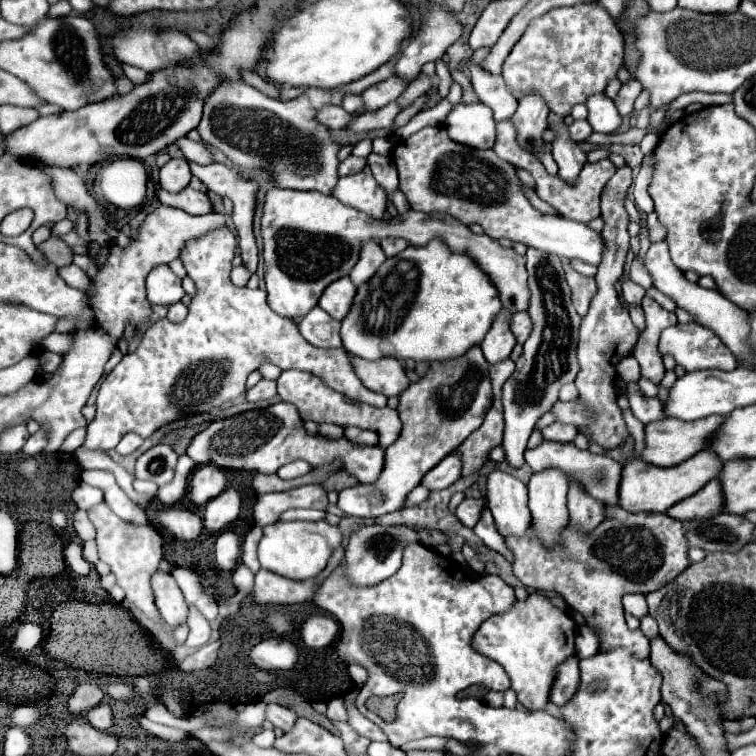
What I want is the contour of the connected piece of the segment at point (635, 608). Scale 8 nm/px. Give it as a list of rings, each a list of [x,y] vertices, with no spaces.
[[[629,593],[623,597],[623,607],[625,611],[629,611],[635,617],[643,617],[647,613],[647,603],[645,603],[645,595],[637,595],[637,593]]]

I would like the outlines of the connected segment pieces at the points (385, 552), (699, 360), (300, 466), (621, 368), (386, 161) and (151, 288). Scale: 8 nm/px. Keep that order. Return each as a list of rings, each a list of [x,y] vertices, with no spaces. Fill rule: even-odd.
[[[371,525],[371,527],[361,527],[357,529],[349,545],[345,549],[345,575],[351,583],[361,585],[361,587],[371,587],[381,583],[383,579],[391,577],[399,567],[401,567],[401,557],[403,557],[403,547],[409,543],[421,543],[415,527],[411,525],[393,525],[393,527],[383,527],[383,525]]]
[[[679,323],[665,329],[659,339],[659,353],[671,355],[687,373],[703,369],[733,371],[737,367],[737,359],[727,355],[720,338],[697,323]]]
[[[291,461],[291,463],[283,465],[283,467],[277,471],[277,475],[279,475],[281,479],[295,479],[295,477],[301,477],[301,475],[305,475],[305,473],[309,473],[309,471],[311,471],[311,465],[309,465],[307,461]]]
[[[633,355],[622,359],[616,367],[617,376],[625,383],[637,382],[640,377],[640,366]]]
[[[369,153],[367,157],[367,165],[373,171],[375,179],[379,181],[381,187],[385,187],[387,193],[395,191],[399,187],[399,179],[397,179],[397,169],[393,167],[393,159],[385,157],[385,155],[377,155],[377,153]]]
[[[159,265],[147,275],[147,297],[153,305],[173,305],[185,297],[181,279],[167,267]]]

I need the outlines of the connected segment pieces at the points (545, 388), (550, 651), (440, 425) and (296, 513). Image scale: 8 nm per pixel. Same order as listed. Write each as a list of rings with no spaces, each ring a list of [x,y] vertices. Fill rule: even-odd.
[[[527,249],[527,271],[529,271],[529,289],[531,289],[531,307],[529,315],[533,321],[533,331],[523,343],[523,353],[517,361],[515,373],[503,385],[503,407],[505,407],[505,437],[503,449],[507,453],[507,463],[511,467],[521,467],[525,463],[523,453],[527,439],[543,413],[547,413],[557,401],[557,393],[565,383],[575,381],[579,371],[577,363],[577,335],[581,317],[577,315],[569,285],[565,281],[565,271],[559,257]]]
[[[533,591],[525,601],[515,601],[509,611],[497,613],[485,621],[473,637],[473,647],[507,671],[511,687],[525,709],[543,711],[549,703],[549,687],[555,677],[555,667],[575,655],[575,629],[577,623],[567,611],[555,607],[551,599],[539,591]]]
[[[479,345],[471,347],[465,355],[461,355],[461,359],[451,359],[449,363],[429,363],[427,373],[399,395],[397,411],[403,421],[403,431],[399,439],[385,449],[387,457],[383,477],[369,485],[339,491],[339,509],[353,517],[381,517],[401,509],[407,493],[421,483],[423,475],[447,457],[459,443],[463,443],[477,427],[481,427],[489,407],[489,363],[485,361]],[[441,401],[451,401],[453,415],[447,413],[447,407],[443,407]]]
[[[291,509],[291,511],[281,515],[283,521],[289,521],[289,519],[313,519],[313,521],[321,521],[325,517],[327,517],[327,511],[315,511],[315,509]]]

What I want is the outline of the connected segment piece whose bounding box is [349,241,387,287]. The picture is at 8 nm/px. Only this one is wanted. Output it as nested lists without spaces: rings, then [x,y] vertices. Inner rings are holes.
[[[367,241],[361,249],[361,257],[359,257],[359,263],[353,267],[353,271],[349,273],[351,281],[359,287],[361,283],[367,283],[375,273],[377,273],[377,267],[381,267],[381,263],[385,261],[385,253],[381,251],[379,243],[375,241]]]

